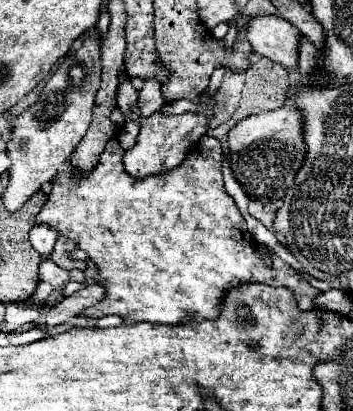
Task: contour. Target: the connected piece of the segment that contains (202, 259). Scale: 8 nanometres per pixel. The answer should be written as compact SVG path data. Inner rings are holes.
M203 135L197 147L187 153L185 161L179 167L137 179L127 175L123 167L125 149L119 145L117 137L113 137L91 171L83 175L81 171L73 169L71 173L59 173L55 177L53 189L35 219L37 223L53 225L61 235L73 239L79 249L87 251L87 255L99 267L97 283L107 289L107 295L101 303L97 303L97 309L85 311L85 315L105 317L115 313L121 315L125 323L153 321L173 325L187 319L209 319L219 315L219 303L223 295L247 281L267 283L271 287L289 287L301 309L313 309L313 297L317 295L317 289L307 281L301 281L295 275L293 267L283 263L277 255L273 255L273 269L263 265L255 249L255 241L247 233L247 223L241 211L237 209L233 197L225 191L221 153L221 143L215 137Z

